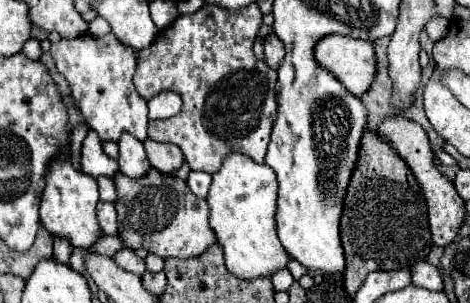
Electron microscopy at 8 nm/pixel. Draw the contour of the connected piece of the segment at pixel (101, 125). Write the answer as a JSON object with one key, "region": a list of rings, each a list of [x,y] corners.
{"region":[[[108,33],[104,37],[84,35],[78,39],[62,39],[52,43],[50,53],[58,71],[68,79],[72,87],[72,99],[76,101],[80,115],[84,117],[86,125],[98,133],[102,143],[118,143],[122,133],[130,133],[138,141],[146,141],[148,107],[132,83],[132,75],[136,71],[136,57],[132,47],[118,43],[118,39]]]}

